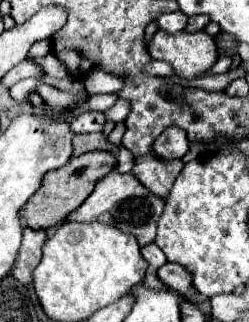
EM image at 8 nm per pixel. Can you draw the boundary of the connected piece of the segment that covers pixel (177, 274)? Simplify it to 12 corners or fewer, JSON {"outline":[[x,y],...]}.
{"outline":[[163,264],[159,280],[179,294],[193,288],[191,272],[181,264]]}

